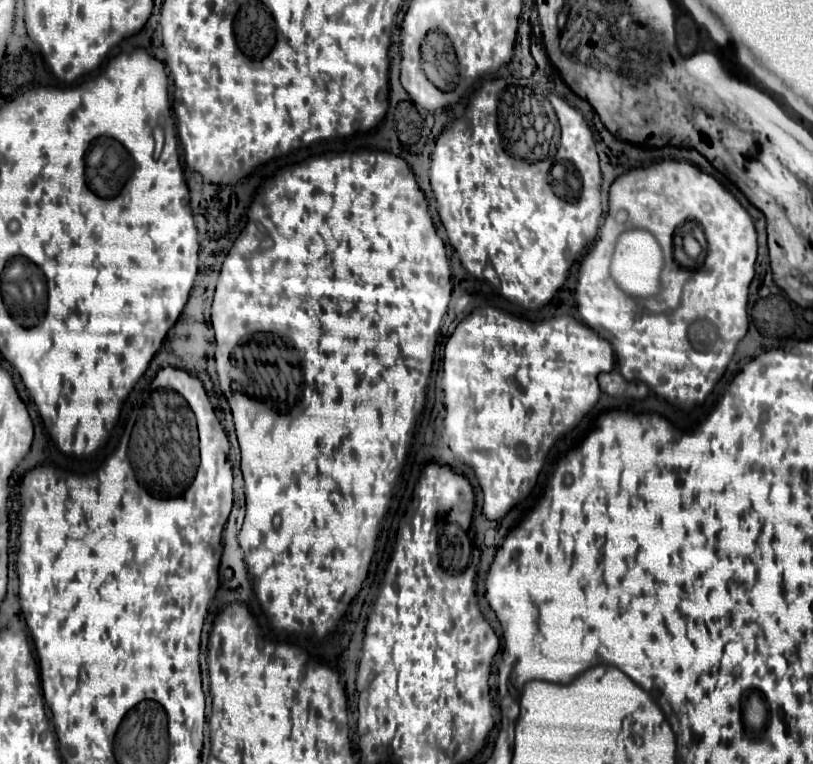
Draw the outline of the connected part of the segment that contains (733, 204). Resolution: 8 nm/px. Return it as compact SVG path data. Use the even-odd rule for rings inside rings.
M661 161L643 169L633 169L617 177L609 189L609 213L605 225L599 231L599 237L591 251L583 257L579 267L579 281L576 287L576 307L581 321L597 331L605 341L613 345L617 355L619 371L625 379L645 381L659 397L671 401L679 409L693 409L701 405L705 397L713 391L715 383L725 373L737 343L747 333L747 295L749 283L755 275L757 259L757 233L753 219L741 207L741 203L711 175L703 173L691 163L685 161ZM685 221L697 221L703 225L707 237L707 257L701 269L687 271L673 261L673 231ZM629 229L649 231L663 249L663 271L661 287L657 297L629 297L623 293L617 283L611 279L609 265L615 251L615 243L621 233Z

